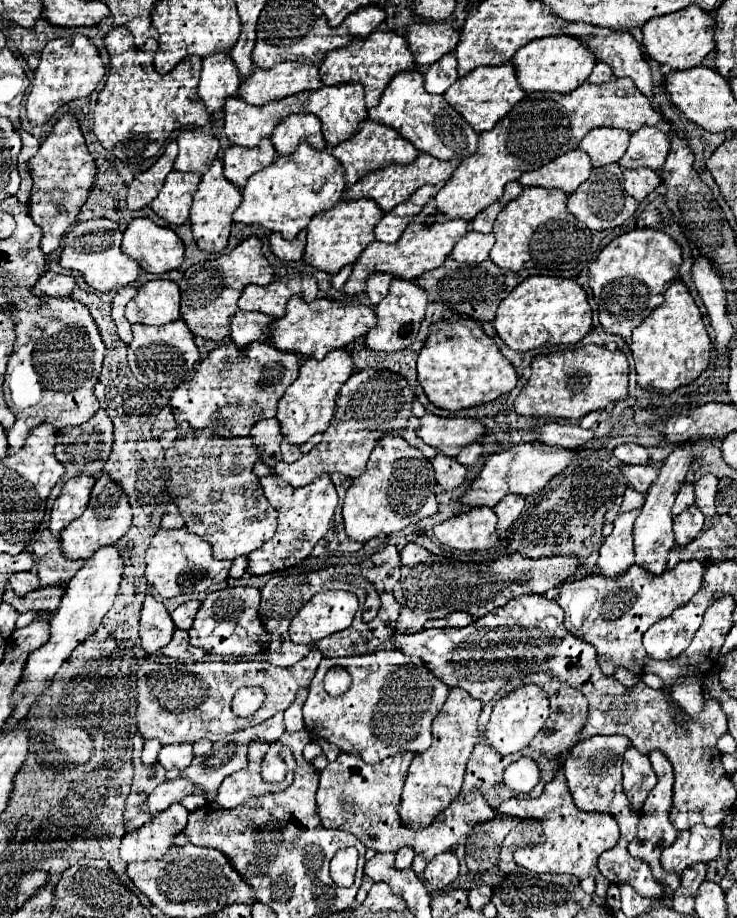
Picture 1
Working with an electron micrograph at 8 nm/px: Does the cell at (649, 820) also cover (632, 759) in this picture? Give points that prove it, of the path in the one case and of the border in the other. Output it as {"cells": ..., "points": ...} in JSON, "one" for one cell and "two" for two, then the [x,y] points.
{"cells":"two","points":[[641,810],[648,793],[657,783],[657,775],[652,767],[649,755]]}

